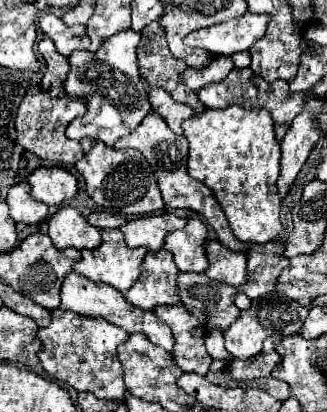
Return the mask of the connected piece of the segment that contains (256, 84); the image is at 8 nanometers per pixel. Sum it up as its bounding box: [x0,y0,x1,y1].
[199,69,307,141]

